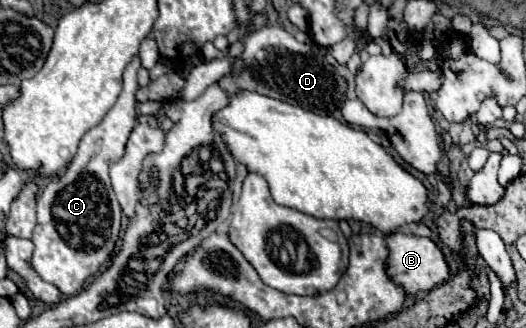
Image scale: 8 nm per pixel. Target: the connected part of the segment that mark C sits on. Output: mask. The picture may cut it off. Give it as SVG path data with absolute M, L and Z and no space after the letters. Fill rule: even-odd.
M133 57L133 61L125 67L125 73L123 73L123 91L117 99L117 103L109 109L109 113L103 117L103 121L89 129L87 137L83 141L87 143L81 143L75 159L69 163L67 171L57 179L57 181L51 181L43 191L41 195L37 197L37 227L33 231L33 267L35 271L39 273L39 277L47 283L53 283L65 297L71 297L71 295L77 295L79 291L83 291L85 283L89 279L93 279L101 267L107 267L109 265L109 259L113 255L113 249L115 249L115 243L119 239L119 229L121 229L121 209L119 209L119 203L115 199L115 193L111 189L111 183L109 183L109 165L113 161L119 161L123 157L123 151L125 151L125 145L127 145L127 139L135 127L135 119L137 119L137 69L141 67L139 63L139 57Z

